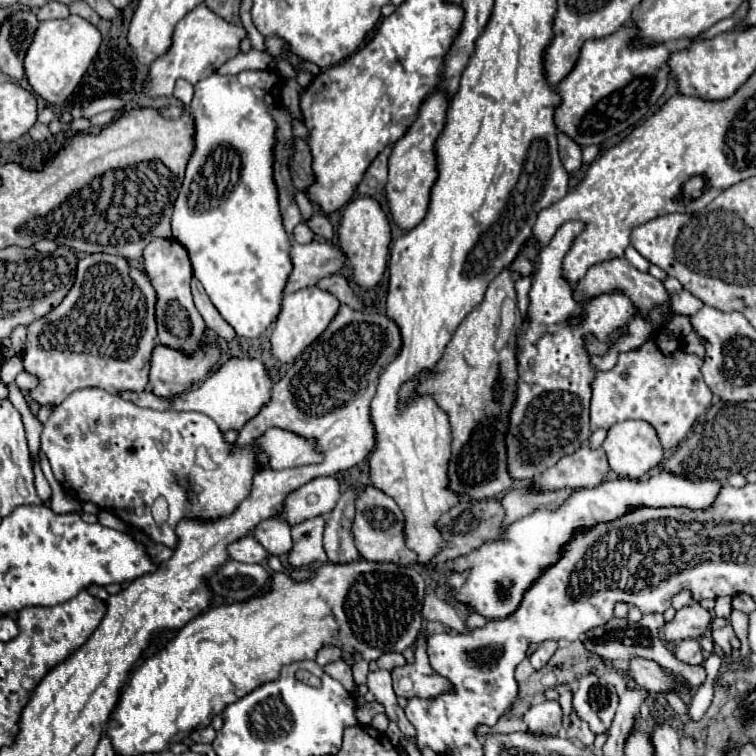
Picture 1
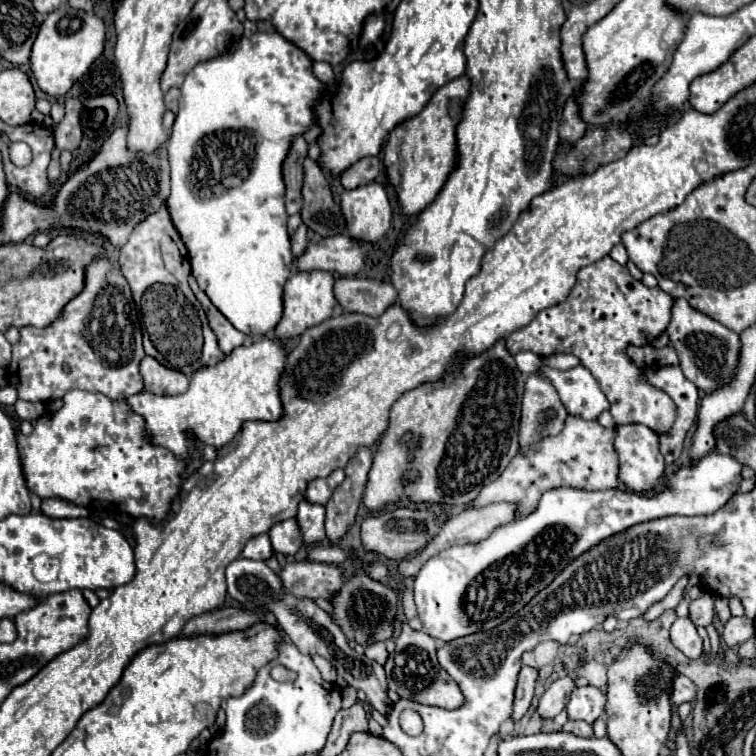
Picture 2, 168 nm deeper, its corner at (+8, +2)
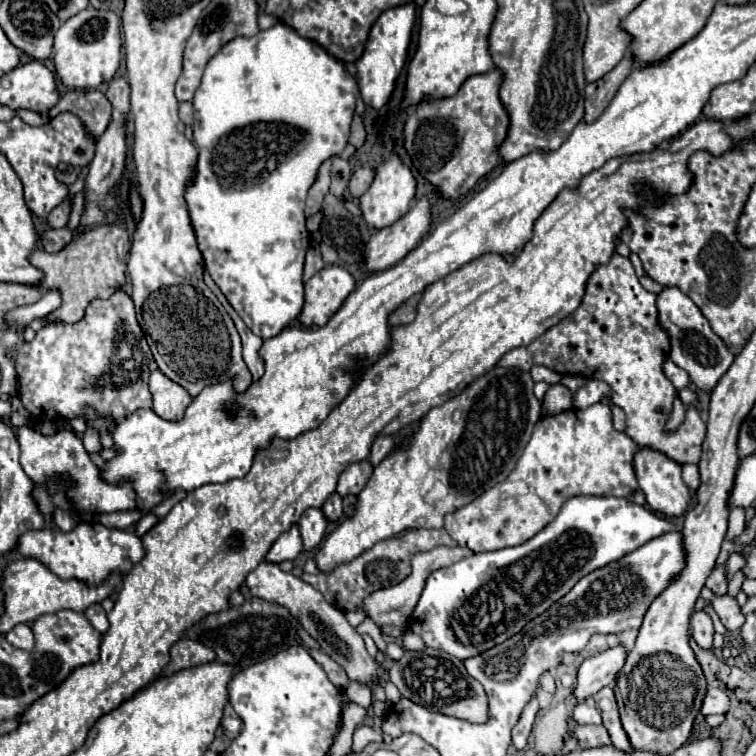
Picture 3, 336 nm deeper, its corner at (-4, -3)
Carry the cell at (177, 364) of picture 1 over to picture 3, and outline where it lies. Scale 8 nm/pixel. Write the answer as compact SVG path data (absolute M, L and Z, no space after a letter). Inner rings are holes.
M160 370L152 372L150 376L150 392L154 400L152 410L164 420L180 420L184 416L184 410L192 402L190 394L182 386L166 378Z

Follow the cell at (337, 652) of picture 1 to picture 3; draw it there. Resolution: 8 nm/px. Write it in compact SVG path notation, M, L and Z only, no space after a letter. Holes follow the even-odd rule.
M262 560L246 576L246 584L248 584L252 596L258 596L258 598L264 598L268 602L286 606L292 612L292 616L300 620L302 628L312 638L316 638L320 642L322 650L346 670L350 680L356 680L356 682L362 682L362 684L372 684L372 686L380 680L378 676L382 674L382 668L376 664L374 658L368 656L362 636L356 632L356 628L352 628L348 624L346 616L340 610L336 610L332 604L328 604L324 600L324 596L316 588L312 588L310 584L306 584L304 580L296 578L290 572L282 572L278 568L278 564L272 564L272 562L266 562L266 560Z

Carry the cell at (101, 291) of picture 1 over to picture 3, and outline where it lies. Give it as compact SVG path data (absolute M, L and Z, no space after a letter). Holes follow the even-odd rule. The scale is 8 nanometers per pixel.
M118 290L108 300L90 302L80 322L50 324L36 332L36 338L30 342L30 392L18 392L18 398L34 420L82 418L88 426L84 436L86 450L100 452L100 434L86 416L86 408L114 422L138 408L152 408L148 390L152 370L156 370L156 362L136 322L132 298ZM98 380L100 388L96 388Z

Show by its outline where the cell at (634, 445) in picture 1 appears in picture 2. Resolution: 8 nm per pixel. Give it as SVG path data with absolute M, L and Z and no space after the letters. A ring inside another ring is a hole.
M618 425L614 437L614 449L618 453L618 479L632 491L642 493L652 489L664 475L664 457L658 451L658 435L646 425Z

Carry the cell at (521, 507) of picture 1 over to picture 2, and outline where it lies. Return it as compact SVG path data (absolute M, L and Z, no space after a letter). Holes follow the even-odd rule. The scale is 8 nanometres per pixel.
M492 503L492 505L484 505L484 507L466 507L460 515L456 515L456 517L452 517L452 519L448 521L448 525L432 539L432 543L428 543L428 547L426 547L422 553L418 553L416 557L404 559L404 561L400 563L400 573L402 573L404 577L416 575L416 573L420 571L420 567L422 567L430 557L434 557L436 553L440 553L440 551L444 551L444 549L448 549L448 547L452 547L452 545L478 543L478 541L486 539L496 527L500 527L500 525L512 521L512 519L516 517L516 511L518 511L518 505L516 505L516 503Z

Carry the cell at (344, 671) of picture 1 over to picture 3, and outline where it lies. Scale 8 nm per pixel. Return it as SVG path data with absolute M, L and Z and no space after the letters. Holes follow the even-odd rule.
M310 650L310 656L324 668L328 680L330 680L338 690L346 690L346 688L348 688L350 680L348 680L348 676L346 676L344 668L338 666L328 654L324 654L322 650Z

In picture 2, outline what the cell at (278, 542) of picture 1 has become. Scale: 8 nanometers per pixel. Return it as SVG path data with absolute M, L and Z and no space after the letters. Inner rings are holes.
M288 519L288 521L280 521L280 523L272 525L268 535L270 535L272 547L276 553L294 555L302 547L302 537L298 533L296 519Z

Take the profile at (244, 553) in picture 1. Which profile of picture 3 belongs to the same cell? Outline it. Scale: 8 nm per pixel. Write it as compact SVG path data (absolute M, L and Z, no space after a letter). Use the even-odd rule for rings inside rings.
M292 524L292 528L288 532L284 532L268 550L266 560L280 564L284 560L294 560L298 554L302 552L302 538L300 538L300 530L298 524Z

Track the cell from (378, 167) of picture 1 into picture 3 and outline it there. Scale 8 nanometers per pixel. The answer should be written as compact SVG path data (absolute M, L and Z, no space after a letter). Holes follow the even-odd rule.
M358 168L348 184L348 192L352 194L352 198L360 198L372 184L374 180L374 172L370 168Z

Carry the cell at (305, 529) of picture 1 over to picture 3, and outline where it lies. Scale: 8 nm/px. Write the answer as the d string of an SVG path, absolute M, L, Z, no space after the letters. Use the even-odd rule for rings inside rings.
M338 492L330 494L328 500L324 502L322 510L324 510L324 514L326 514L328 520L332 520L332 522L340 520L340 516L342 516L342 496Z

